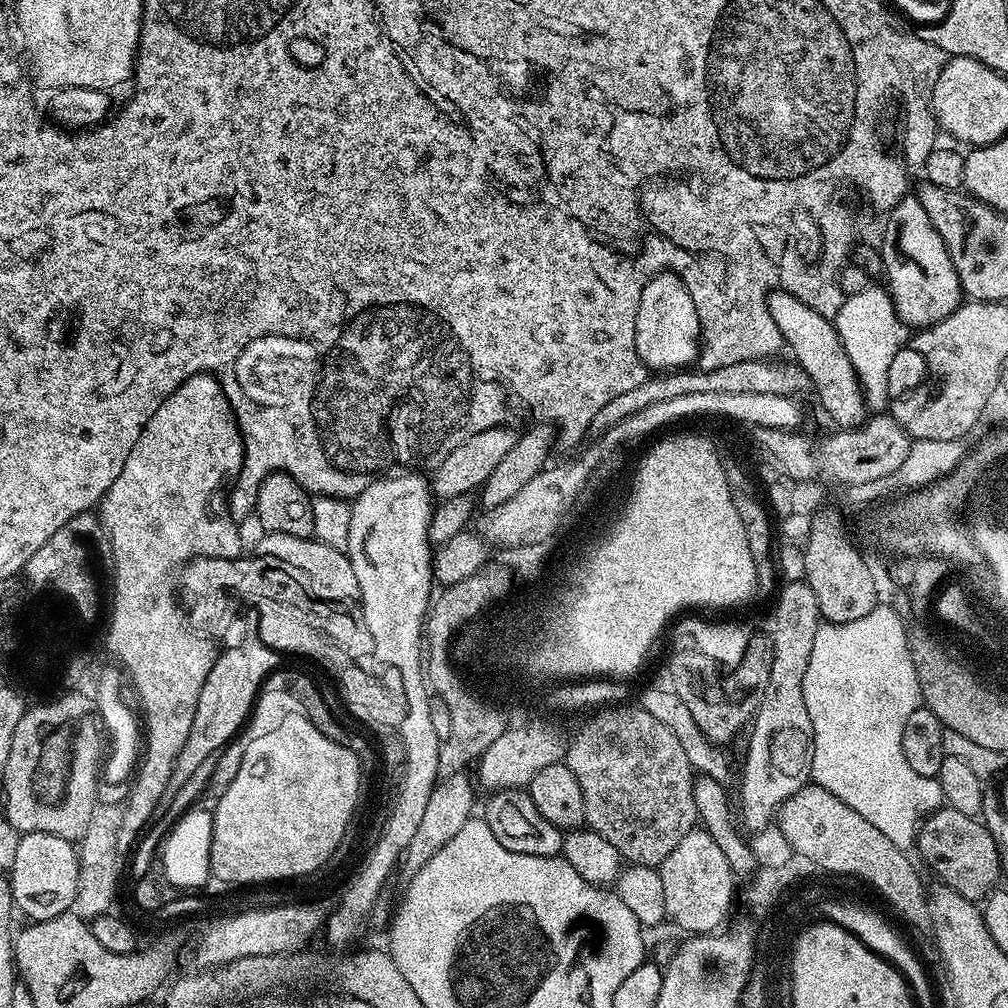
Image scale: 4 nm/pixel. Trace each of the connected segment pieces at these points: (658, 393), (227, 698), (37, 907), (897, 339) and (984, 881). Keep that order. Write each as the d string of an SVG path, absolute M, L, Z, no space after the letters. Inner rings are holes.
M771 359L747 360L733 365L719 367L718 370L703 371L676 370L654 374L643 380L631 390L618 394L611 402L606 402L591 420L589 431L602 434L616 425L622 418L645 409L651 403L664 402L667 399L678 398L679 395L696 393L732 393L732 394L782 394L797 397L811 391L812 379L802 370L800 364L793 360L786 362L770 362ZM596 432L596 433L595 433Z
M223 651L219 653L210 666L210 674L206 674L206 682L202 685L202 694L198 694L198 710L194 710L194 726L190 726L190 738L186 738L186 746L182 746L182 754L174 762L174 770L170 774L170 782L166 782L166 790L162 798L158 798L156 816L162 818L172 808L176 795L192 780L192 775L207 762L211 761L244 728L246 721L253 715L254 705L261 695L264 679L260 674L240 674L228 672L230 664L226 664L229 656Z
M45 832L23 833L10 871L12 897L17 909L25 912L32 922L52 919L69 911L78 890L79 865L78 848L73 841Z
M870 284L858 294L845 297L839 312L832 318L839 340L851 365L854 366L860 386L864 390L864 400L869 411L882 414L890 403L888 390L889 367L898 351L909 339L907 325L901 322L893 306L892 298L883 286Z
M947 806L937 808L921 823L914 848L920 851L921 858L943 887L973 902L983 901L997 887L996 879L1002 875L1000 851L988 825L983 819L967 816Z

